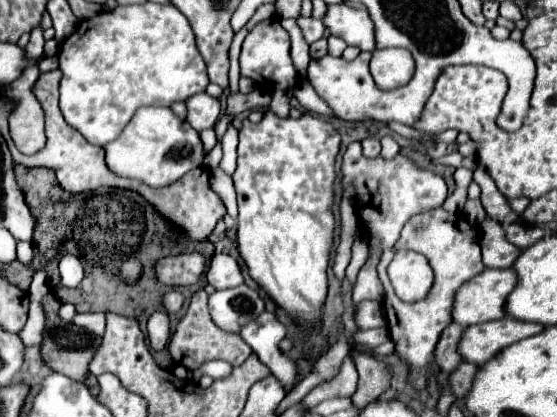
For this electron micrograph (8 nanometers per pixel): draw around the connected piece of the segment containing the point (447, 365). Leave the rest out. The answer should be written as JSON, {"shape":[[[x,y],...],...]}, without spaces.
{"shape":[[[452,322],[450,326],[446,326],[444,334],[440,334],[440,342],[436,344],[436,354],[434,354],[434,366],[440,372],[450,372],[462,362],[460,354],[456,352],[456,342],[460,340],[462,330],[464,326]]]}

